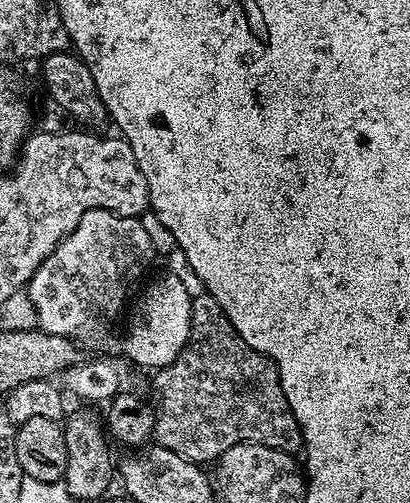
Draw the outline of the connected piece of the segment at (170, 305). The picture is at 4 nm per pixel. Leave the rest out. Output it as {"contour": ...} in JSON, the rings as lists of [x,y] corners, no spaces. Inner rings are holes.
{"contour":[[[171,274],[163,275],[150,285],[147,283],[141,289],[142,297],[140,292],[133,301],[134,313],[130,316],[130,329],[126,332],[125,359],[131,365],[139,364],[140,367],[151,370],[167,368],[178,357],[180,350],[184,350],[190,337],[190,319],[194,309],[194,301],[180,278]]]}

